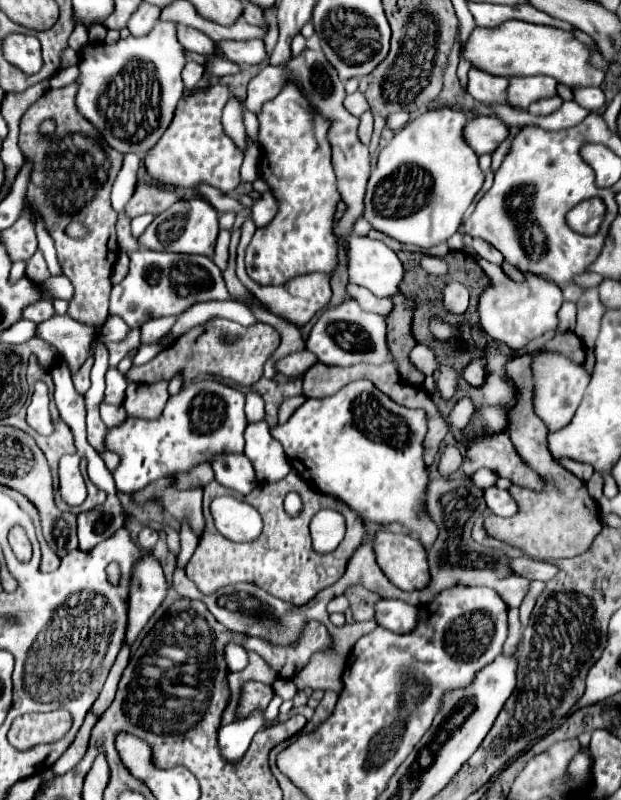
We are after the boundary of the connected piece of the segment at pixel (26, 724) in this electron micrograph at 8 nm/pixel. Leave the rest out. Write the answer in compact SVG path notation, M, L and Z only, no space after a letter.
M67 711L53 713L27 713L17 717L10 728L10 743L24 751L37 745L59 741L71 727L71 715Z

